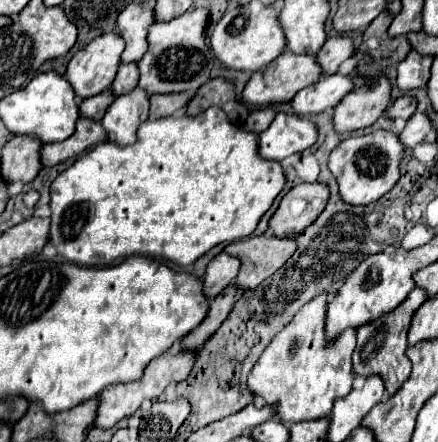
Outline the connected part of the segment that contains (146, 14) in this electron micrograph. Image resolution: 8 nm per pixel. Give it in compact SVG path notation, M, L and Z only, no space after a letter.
M128 5L116 19L118 33L122 35L126 49L122 53L122 63L136 63L148 49L146 33L154 23L152 9L144 11L140 5Z

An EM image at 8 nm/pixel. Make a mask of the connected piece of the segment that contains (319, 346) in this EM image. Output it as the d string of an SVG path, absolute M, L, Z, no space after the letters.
M318 295L308 301L284 327L272 343L264 349L254 365L248 387L252 393L260 393L268 405L278 403L278 415L286 425L328 417L334 401L346 397L352 391L352 351L356 347L356 329L348 327L334 341L326 341L326 311L328 295Z

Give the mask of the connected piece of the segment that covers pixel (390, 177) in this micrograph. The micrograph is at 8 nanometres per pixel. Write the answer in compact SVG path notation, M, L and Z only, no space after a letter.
M374 131L374 135L344 139L330 153L330 161L328 161L328 169L338 181L342 201L348 205L368 205L378 201L388 191L392 191L392 187L400 177L398 165L402 153L404 147L400 145L398 137L390 131Z

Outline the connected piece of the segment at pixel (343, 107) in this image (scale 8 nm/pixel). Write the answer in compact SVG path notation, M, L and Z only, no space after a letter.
M386 77L378 79L372 87L350 91L336 107L332 115L334 131L346 133L370 127L386 109L390 101L390 83Z

